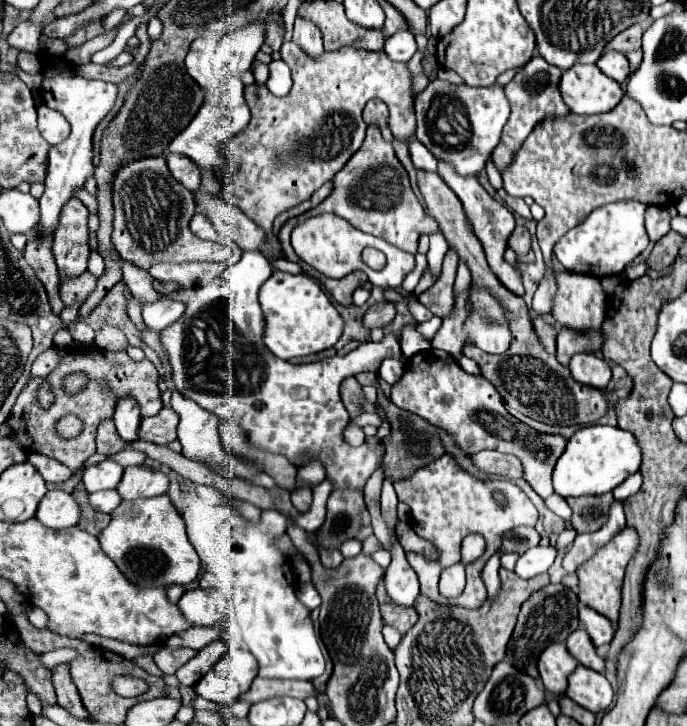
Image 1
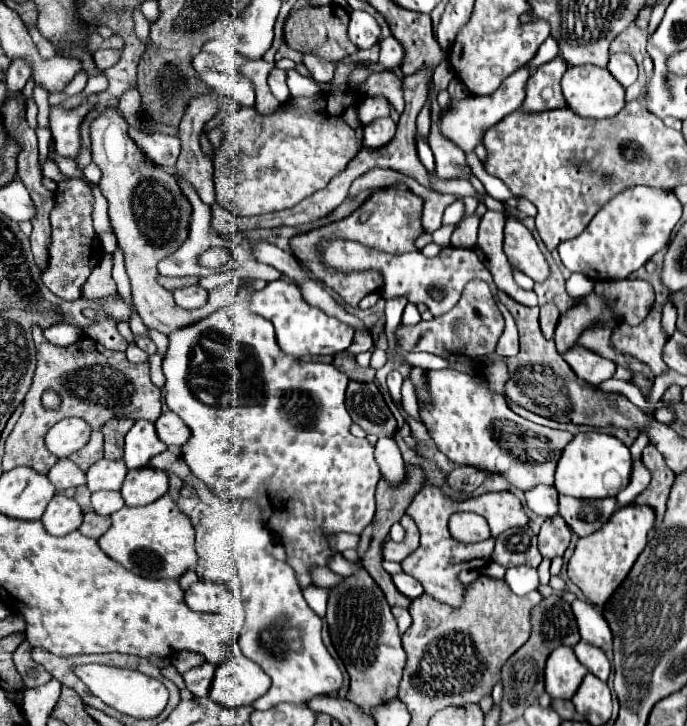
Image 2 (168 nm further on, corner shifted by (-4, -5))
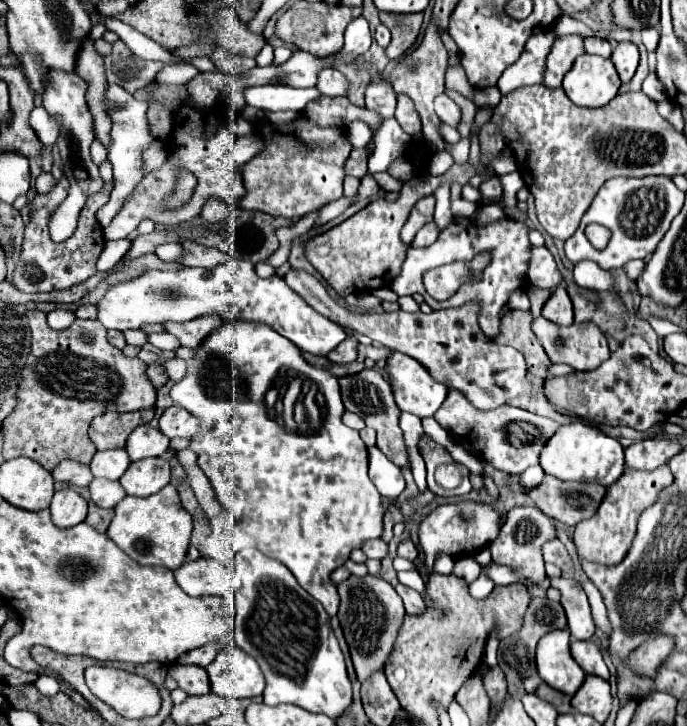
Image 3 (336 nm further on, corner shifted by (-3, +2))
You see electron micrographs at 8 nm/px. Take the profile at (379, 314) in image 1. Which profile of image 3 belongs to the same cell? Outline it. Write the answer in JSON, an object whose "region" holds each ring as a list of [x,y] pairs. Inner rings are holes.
{"region":[[[347,337],[341,345],[337,345],[337,349],[333,349],[327,357],[333,363],[351,363],[357,359],[357,345],[359,341],[355,337]]]}

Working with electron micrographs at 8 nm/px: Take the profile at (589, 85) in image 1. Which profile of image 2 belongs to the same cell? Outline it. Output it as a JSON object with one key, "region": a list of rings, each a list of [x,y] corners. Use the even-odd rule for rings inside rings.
{"region":[[[570,66],[562,76],[562,92],[566,104],[584,118],[610,118],[624,106],[624,88],[622,84],[608,72],[608,68],[600,66]]]}

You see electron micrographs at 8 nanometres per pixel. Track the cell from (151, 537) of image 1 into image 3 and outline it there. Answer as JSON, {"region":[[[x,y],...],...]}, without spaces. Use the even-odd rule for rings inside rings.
{"region":[[[165,485],[159,493],[145,499],[127,495],[115,507],[115,517],[107,529],[107,535],[139,565],[161,565],[175,571],[187,557],[191,529],[191,515],[181,507],[177,489],[173,485]]]}

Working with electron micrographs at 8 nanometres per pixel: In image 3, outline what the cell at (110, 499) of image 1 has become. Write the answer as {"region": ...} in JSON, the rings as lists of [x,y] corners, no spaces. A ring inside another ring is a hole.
{"region":[[[93,479],[89,491],[91,491],[91,501],[99,507],[115,507],[127,495],[119,481],[109,481],[109,479]]]}

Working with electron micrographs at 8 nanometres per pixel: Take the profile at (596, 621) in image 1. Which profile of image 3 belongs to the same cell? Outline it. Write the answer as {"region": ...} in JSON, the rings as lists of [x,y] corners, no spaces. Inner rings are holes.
{"region":[[[549,577],[549,581],[551,587],[557,587],[561,591],[561,605],[567,613],[571,635],[575,639],[591,639],[595,635],[595,621],[581,585],[575,579],[565,577]]]}

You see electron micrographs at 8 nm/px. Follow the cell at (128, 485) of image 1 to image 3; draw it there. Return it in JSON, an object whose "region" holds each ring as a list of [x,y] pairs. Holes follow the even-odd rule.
{"region":[[[165,457],[133,461],[119,483],[123,485],[127,495],[149,497],[169,483],[169,463]]]}

